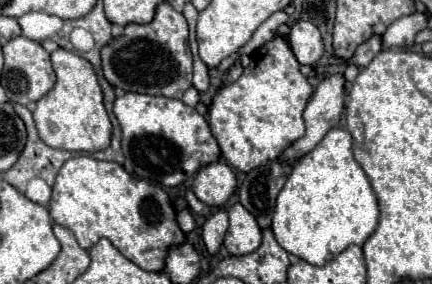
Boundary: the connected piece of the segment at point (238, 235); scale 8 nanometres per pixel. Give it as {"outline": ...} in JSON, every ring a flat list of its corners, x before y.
{"outline":[[239,202,229,208,229,230,225,234,225,248,233,256,251,254,261,244,261,228,255,216,247,212]]}

